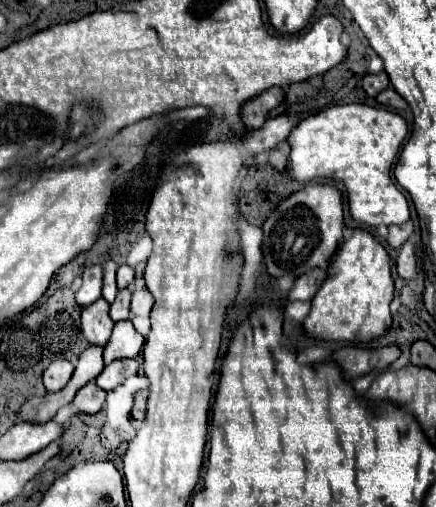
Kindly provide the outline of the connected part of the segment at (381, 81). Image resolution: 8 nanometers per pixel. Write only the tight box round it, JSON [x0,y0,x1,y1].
[363,72,389,98]

